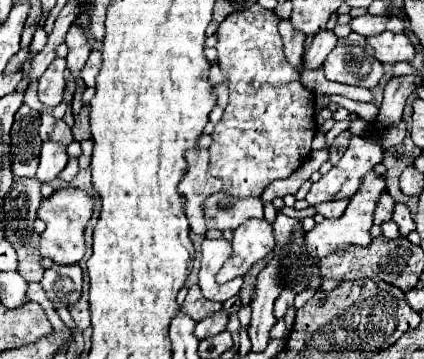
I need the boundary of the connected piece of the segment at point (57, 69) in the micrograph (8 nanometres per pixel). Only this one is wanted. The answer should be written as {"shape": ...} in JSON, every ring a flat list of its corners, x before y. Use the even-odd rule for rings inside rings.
{"shape":[[56,58,38,80,38,98,48,110,54,108,64,96,64,88,66,88,64,70,66,70,66,60]]}

